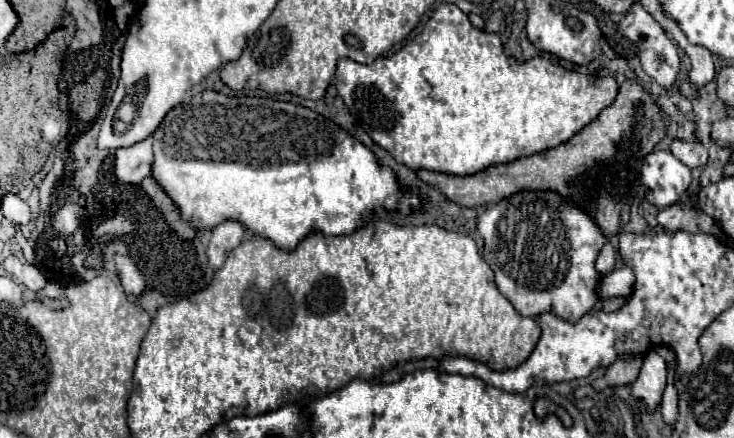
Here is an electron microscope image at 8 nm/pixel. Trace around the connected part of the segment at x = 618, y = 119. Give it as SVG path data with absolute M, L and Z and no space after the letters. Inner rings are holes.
M624 80L616 102L612 102L610 108L606 108L606 112L590 122L582 132L556 148L518 158L508 164L490 166L472 176L450 176L432 170L416 170L416 176L462 208L486 206L490 202L504 200L518 190L554 190L564 198L574 200L598 222L606 236L612 236L628 222L632 198L640 186L638 170L642 158L644 154L650 154L660 140L664 140L666 128L666 114L662 114L652 96L636 80ZM618 124L622 124L622 132L626 132L622 140L614 136L614 132L618 132Z

